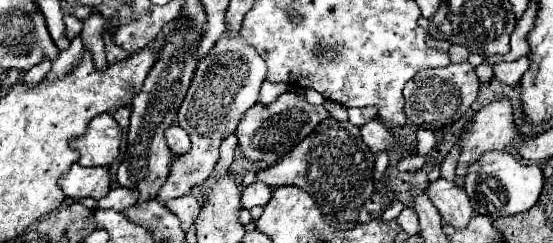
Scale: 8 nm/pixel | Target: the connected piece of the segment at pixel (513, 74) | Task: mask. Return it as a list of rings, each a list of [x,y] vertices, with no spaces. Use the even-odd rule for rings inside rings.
[[[522,56],[514,62],[500,62],[500,64],[494,66],[494,76],[508,86],[516,86],[520,82],[522,74],[528,70],[528,66],[530,66],[528,56]]]

